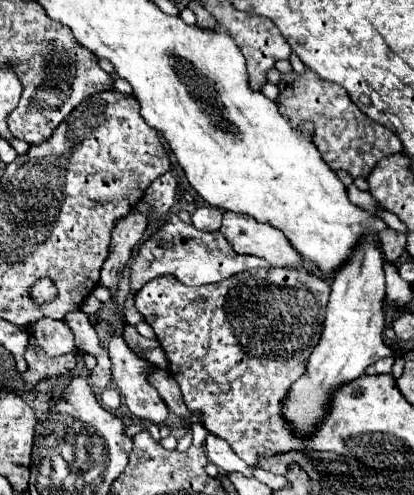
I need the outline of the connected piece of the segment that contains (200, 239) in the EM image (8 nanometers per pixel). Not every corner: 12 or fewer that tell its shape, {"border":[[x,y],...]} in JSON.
{"border":[[172,214],[132,262],[130,288],[164,274],[186,286],[222,282],[258,256],[222,232]]}

